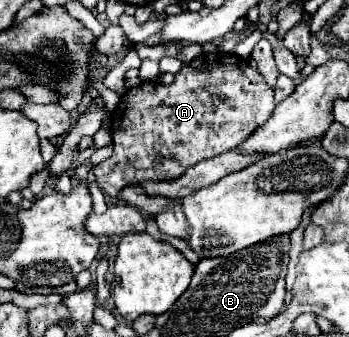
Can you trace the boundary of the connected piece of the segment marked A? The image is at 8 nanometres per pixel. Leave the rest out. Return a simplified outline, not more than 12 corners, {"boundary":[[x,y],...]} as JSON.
{"boundary":[[203,52],[173,84],[141,82],[93,166],[111,198],[241,146],[273,90]]}

